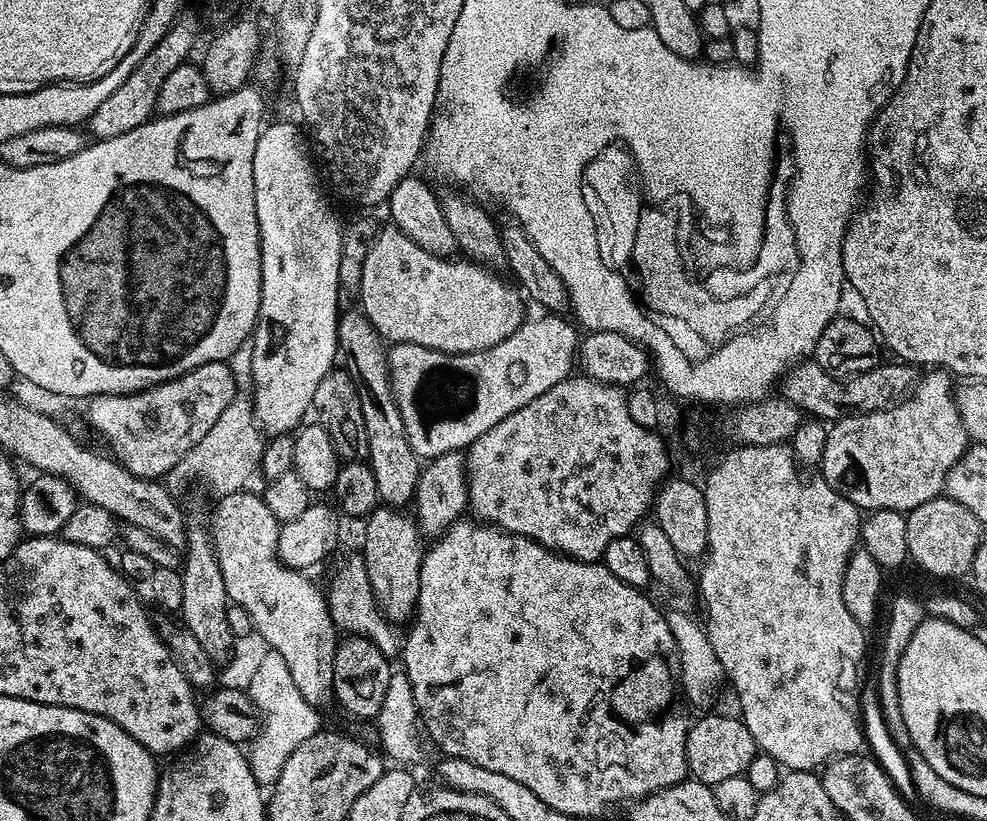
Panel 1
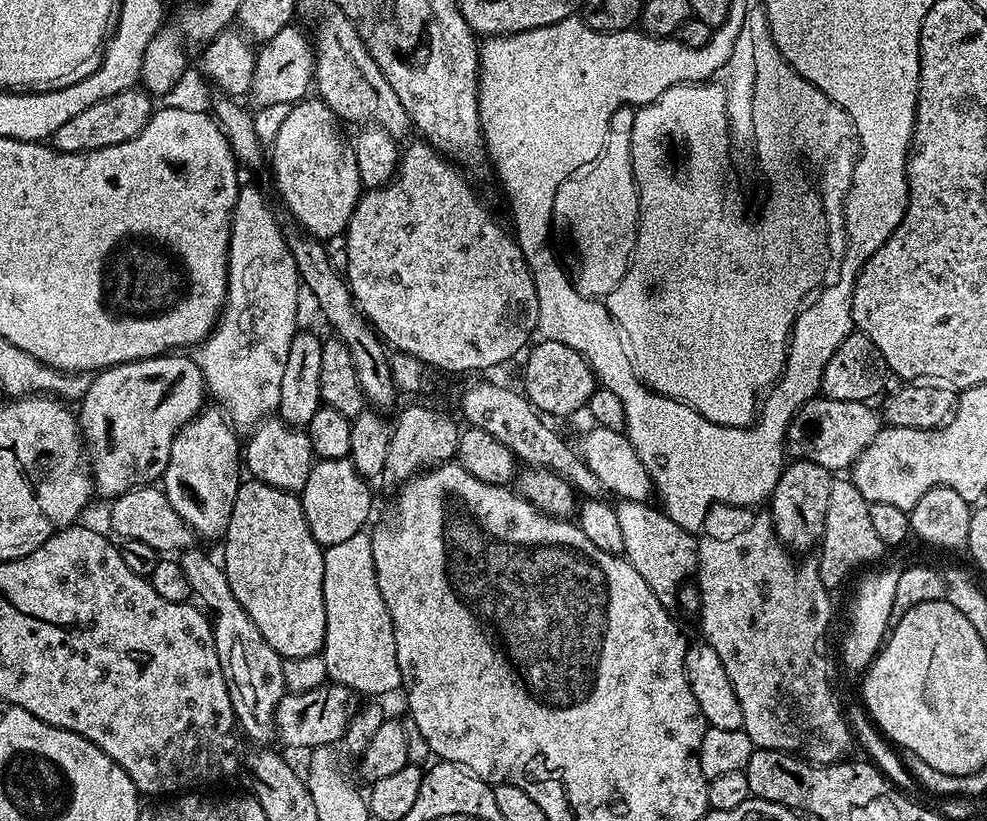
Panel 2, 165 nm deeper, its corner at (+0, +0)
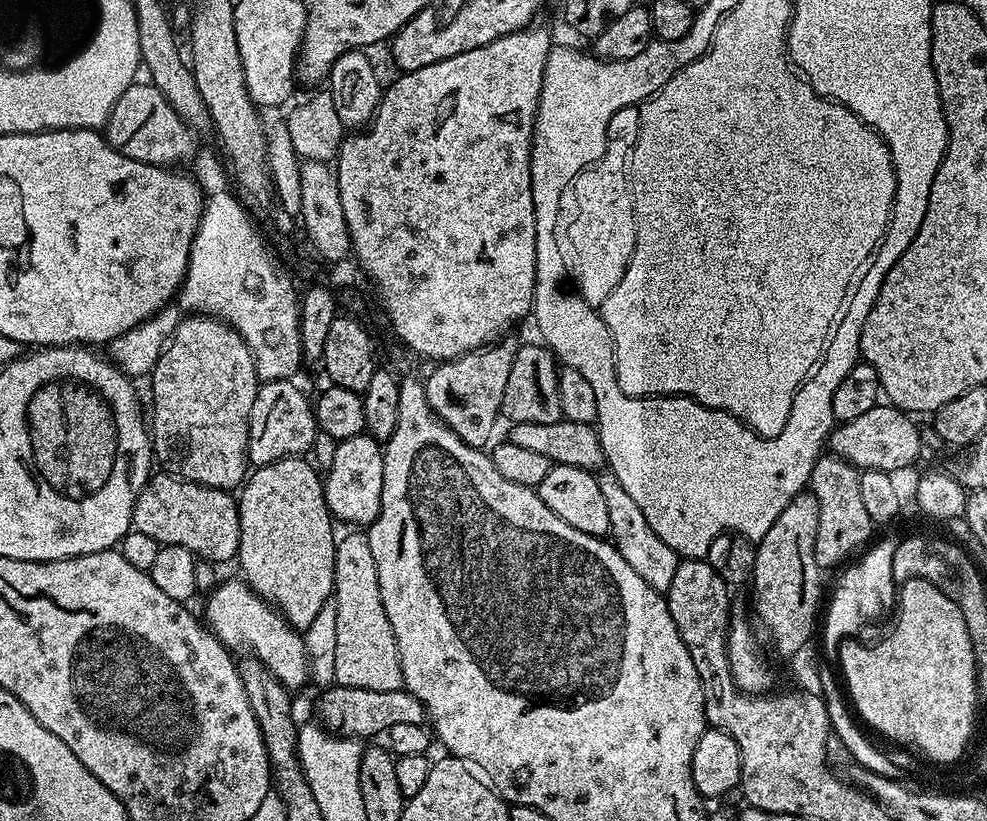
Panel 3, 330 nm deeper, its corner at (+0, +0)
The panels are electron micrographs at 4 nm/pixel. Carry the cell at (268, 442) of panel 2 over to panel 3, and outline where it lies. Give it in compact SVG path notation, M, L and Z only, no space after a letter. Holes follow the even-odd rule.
M291 379L276 380L268 383L261 383L256 389L256 397L254 398L254 410L250 410L250 426L248 427L248 462L249 465L259 466L269 464L270 462L278 462L287 456L303 457L304 452L308 452L312 448L312 443L318 437L318 429L316 426L316 413L314 404L311 399L304 397L304 392L298 385L294 384Z

